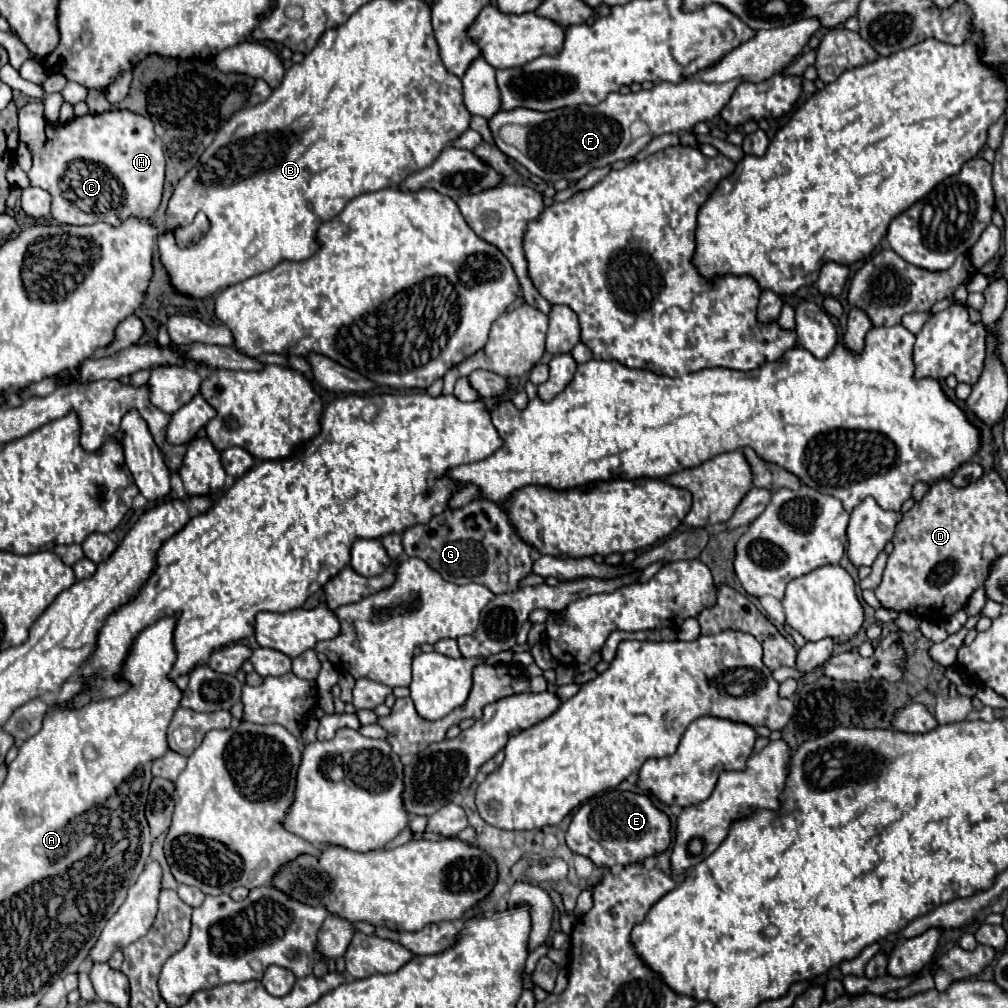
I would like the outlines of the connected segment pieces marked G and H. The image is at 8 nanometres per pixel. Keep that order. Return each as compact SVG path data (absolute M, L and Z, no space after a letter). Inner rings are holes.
M474 500L462 508L448 508L428 524L404 530L402 546L408 556L426 560L444 580L454 584L482 584L494 594L514 592L518 580L532 572L532 546L520 540L504 510L492 500Z
M32 100L18 112L20 140L32 152L32 168L28 172L30 184L40 186L52 196L52 216L62 224L94 224L98 220L108 220L112 224L124 222L128 216L152 218L162 200L166 156L162 140L154 132L150 118L138 116L128 110L110 110L102 114L86 114L74 118L70 124L62 122L58 126L50 124L40 116L44 102ZM72 160L88 160L106 168L122 184L122 208L104 208L104 212L82 212L70 200L64 198L60 188L62 176Z

